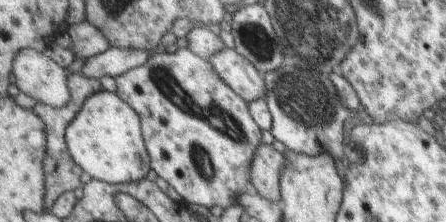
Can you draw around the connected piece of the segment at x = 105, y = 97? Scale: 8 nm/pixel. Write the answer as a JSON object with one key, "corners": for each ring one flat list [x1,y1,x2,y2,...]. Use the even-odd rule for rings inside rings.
{"corners":[[100,89,88,96,75,119,64,128,68,153,92,179,110,184,138,183,148,174,148,156,142,144,140,122,131,106,112,92]]}

